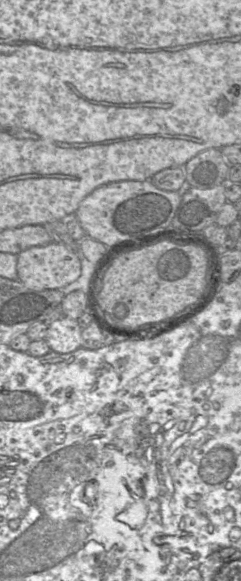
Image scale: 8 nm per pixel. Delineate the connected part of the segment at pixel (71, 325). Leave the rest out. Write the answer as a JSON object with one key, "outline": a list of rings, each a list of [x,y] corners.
{"outline":[[[64,315],[48,327],[47,344],[56,353],[71,353],[81,347],[82,329],[77,320]]]}

